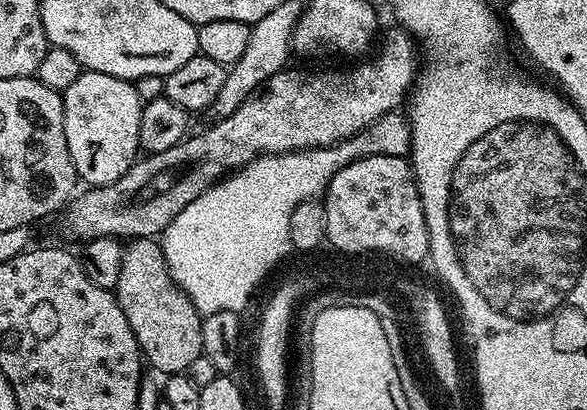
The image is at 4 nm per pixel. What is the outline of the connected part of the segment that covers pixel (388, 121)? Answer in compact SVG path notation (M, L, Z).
M397 111L382 115L368 129L355 133L338 145L327 145L321 149L299 149L293 153L266 153L262 157L255 157L244 168L236 170L198 195L194 203L178 211L176 218L164 228L160 246L170 275L201 315L218 311L240 313L243 305L251 299L256 284L290 253L290 215L298 203L319 198L327 189L330 179L334 179L342 167L370 155L407 158L411 144L412 130L408 128L408 118L403 112Z

